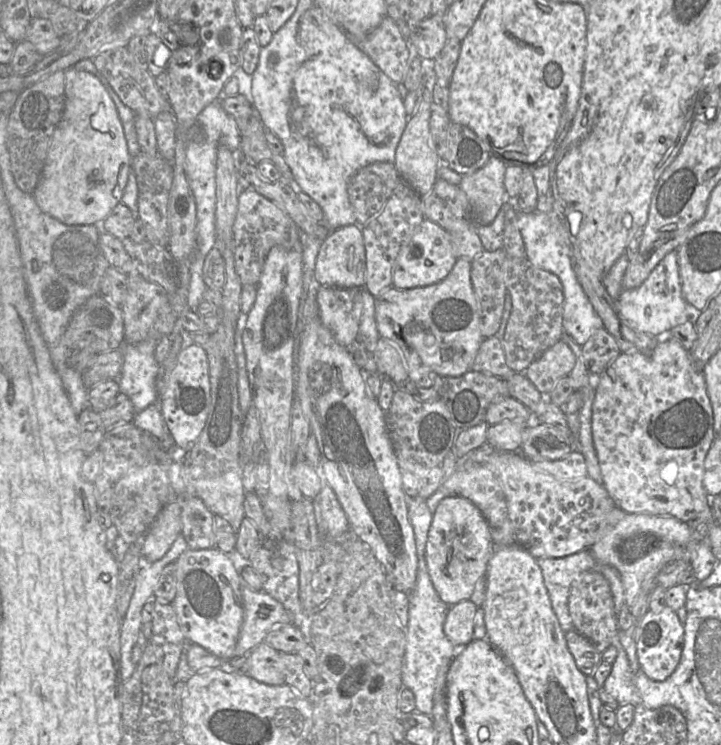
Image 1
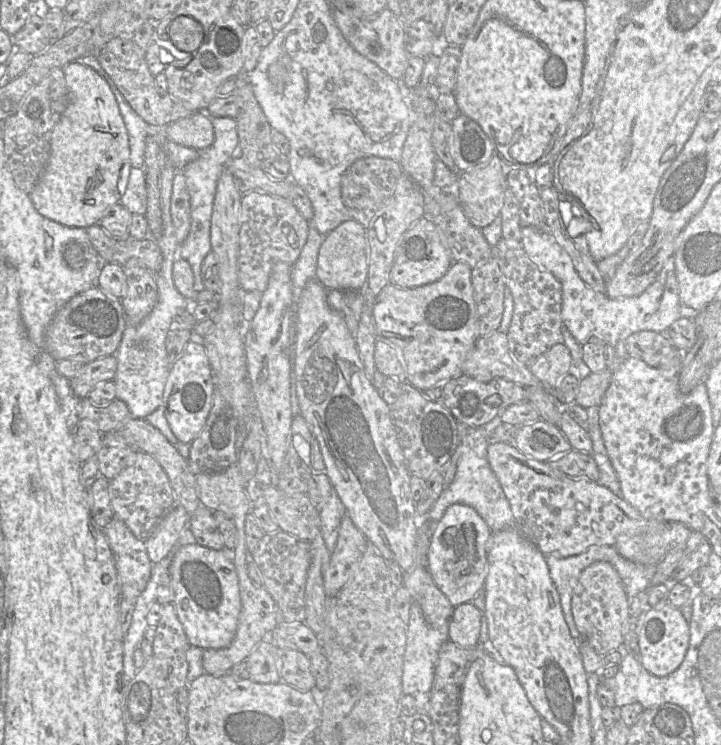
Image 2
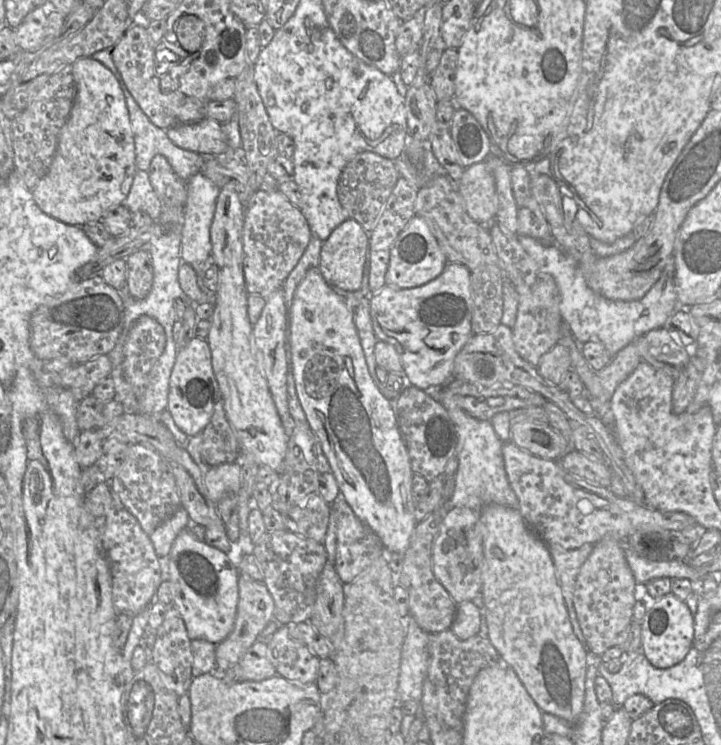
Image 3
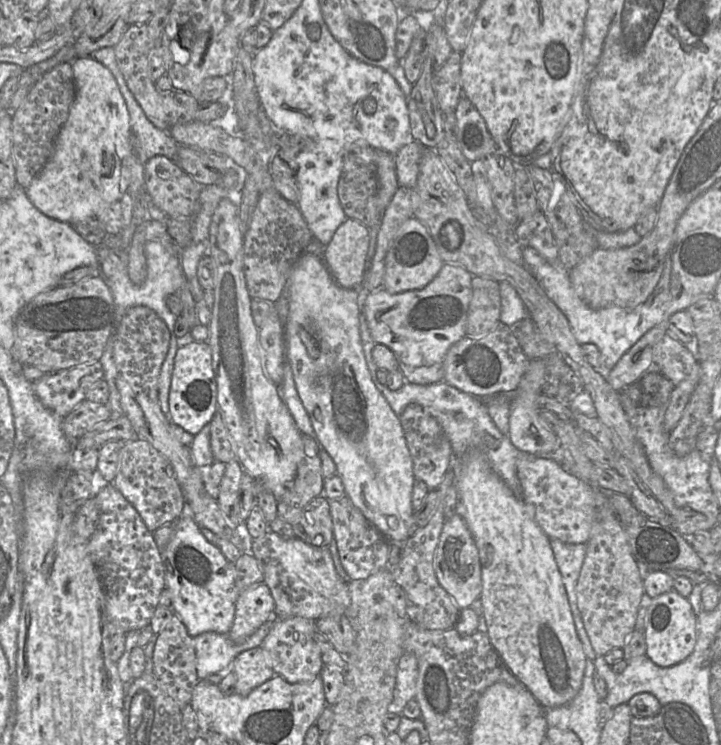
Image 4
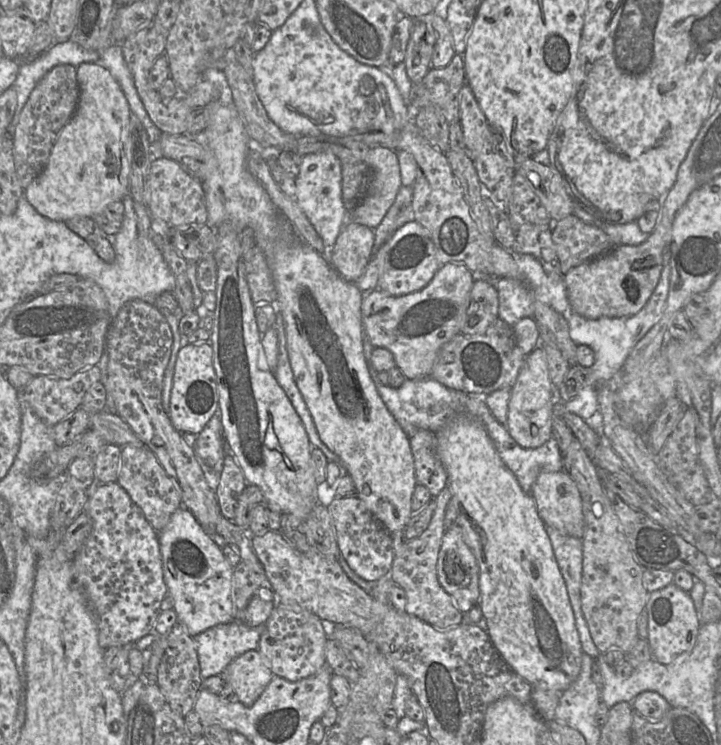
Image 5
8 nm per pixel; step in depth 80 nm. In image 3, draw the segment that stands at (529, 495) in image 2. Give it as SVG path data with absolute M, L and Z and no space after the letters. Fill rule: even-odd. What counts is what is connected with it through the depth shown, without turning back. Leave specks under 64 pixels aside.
M504 442L502 456L510 487L519 501L519 512L528 527L547 545L559 545L562 549L573 550L584 544L596 544L607 536L626 540L642 527L681 532L696 524L685 513L663 512L638 505L626 497L617 497L608 488L594 486L566 472L558 460L534 456L513 442ZM582 499L592 504L591 513L584 515L577 509L577 503Z

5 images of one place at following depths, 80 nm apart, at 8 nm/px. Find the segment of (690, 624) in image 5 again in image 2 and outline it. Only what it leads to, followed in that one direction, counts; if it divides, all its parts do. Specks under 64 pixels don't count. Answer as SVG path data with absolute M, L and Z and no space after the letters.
M669 601L649 607L643 614L643 622L638 635L640 662L656 677L665 677L679 668L683 662L690 639L689 622L681 610Z

